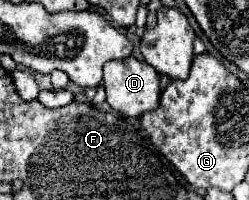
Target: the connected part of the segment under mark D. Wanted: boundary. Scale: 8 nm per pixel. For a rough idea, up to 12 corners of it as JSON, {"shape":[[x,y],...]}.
{"shape":[[135,57],[107,63],[107,103],[141,117],[159,107],[159,73]]}

